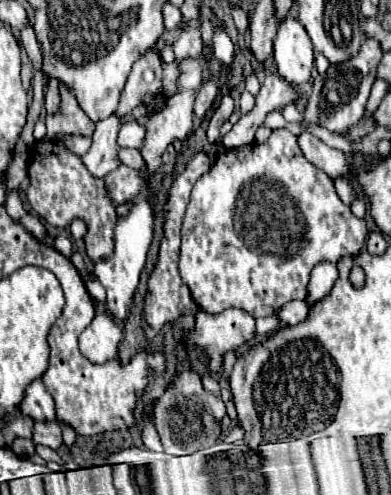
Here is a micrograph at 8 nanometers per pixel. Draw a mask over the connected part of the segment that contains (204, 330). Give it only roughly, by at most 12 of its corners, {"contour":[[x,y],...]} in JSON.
{"contour":[[240,309],[198,311],[182,345],[196,347],[208,371],[222,353],[254,339],[254,319]]}

